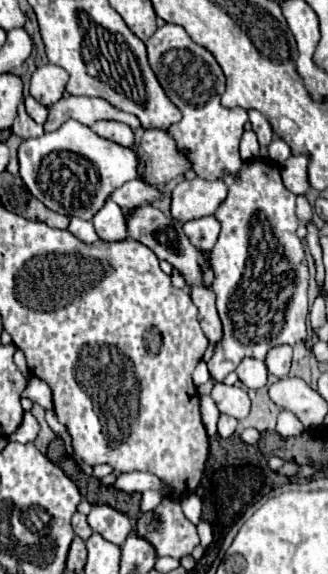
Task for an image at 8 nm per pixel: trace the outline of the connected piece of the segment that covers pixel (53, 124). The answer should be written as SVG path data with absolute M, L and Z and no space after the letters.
M68 96L64 100L58 100L52 108L50 108L50 116L44 124L46 132L58 130L58 126L62 126L68 118L74 118L86 126L92 126L98 120L118 120L128 124L130 128L138 128L140 122L138 118L134 118L132 114L114 110L114 106L110 106L106 100L102 98L88 98L88 96Z

